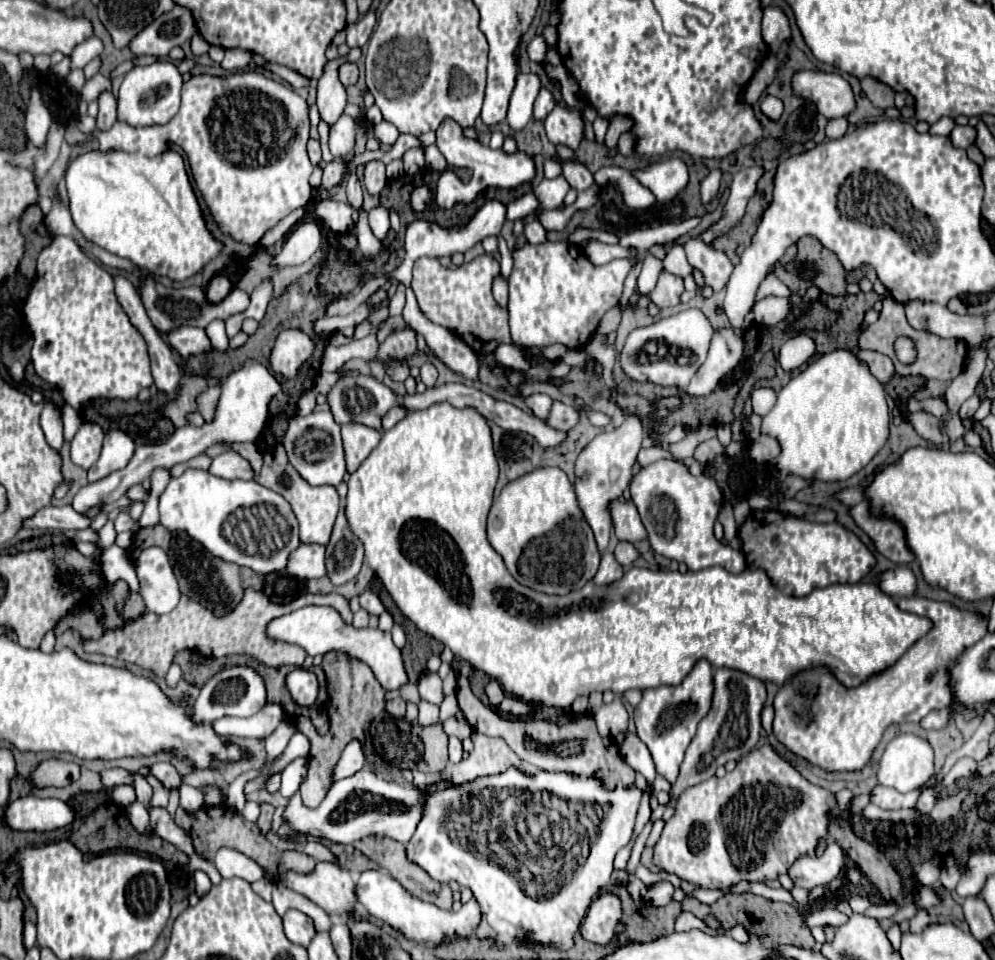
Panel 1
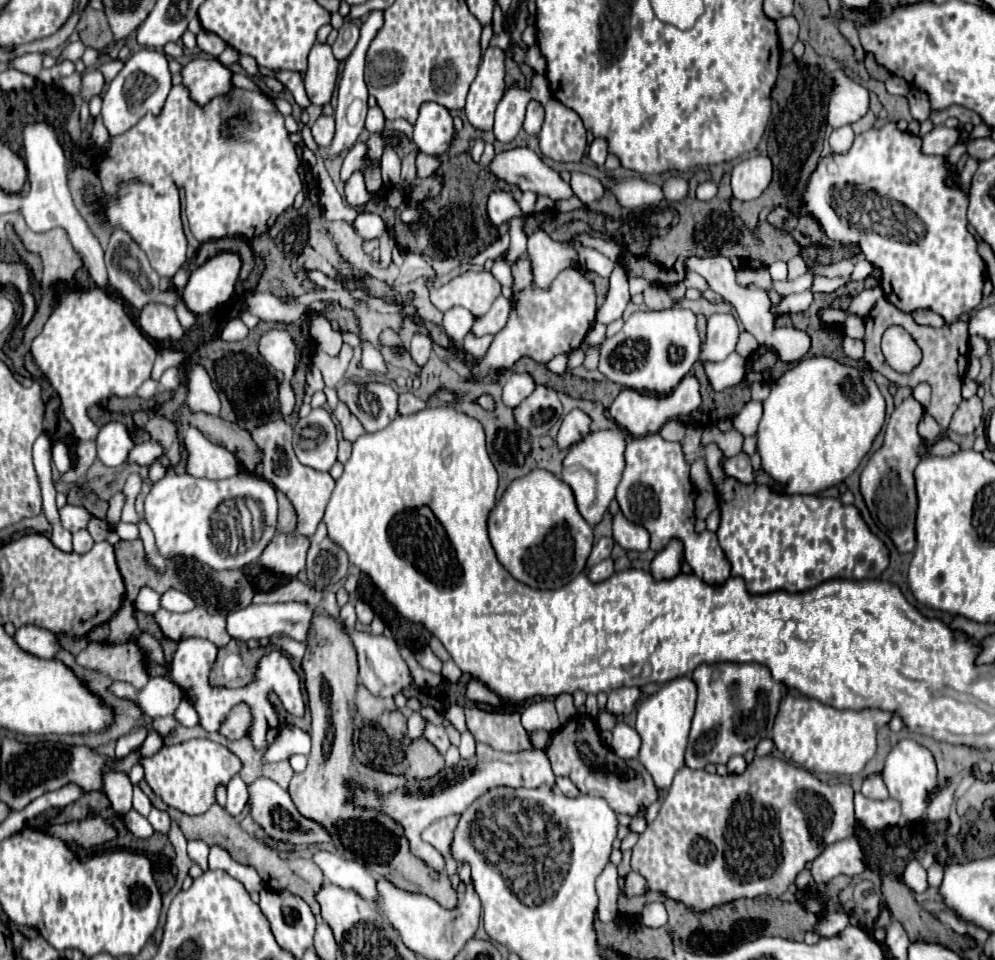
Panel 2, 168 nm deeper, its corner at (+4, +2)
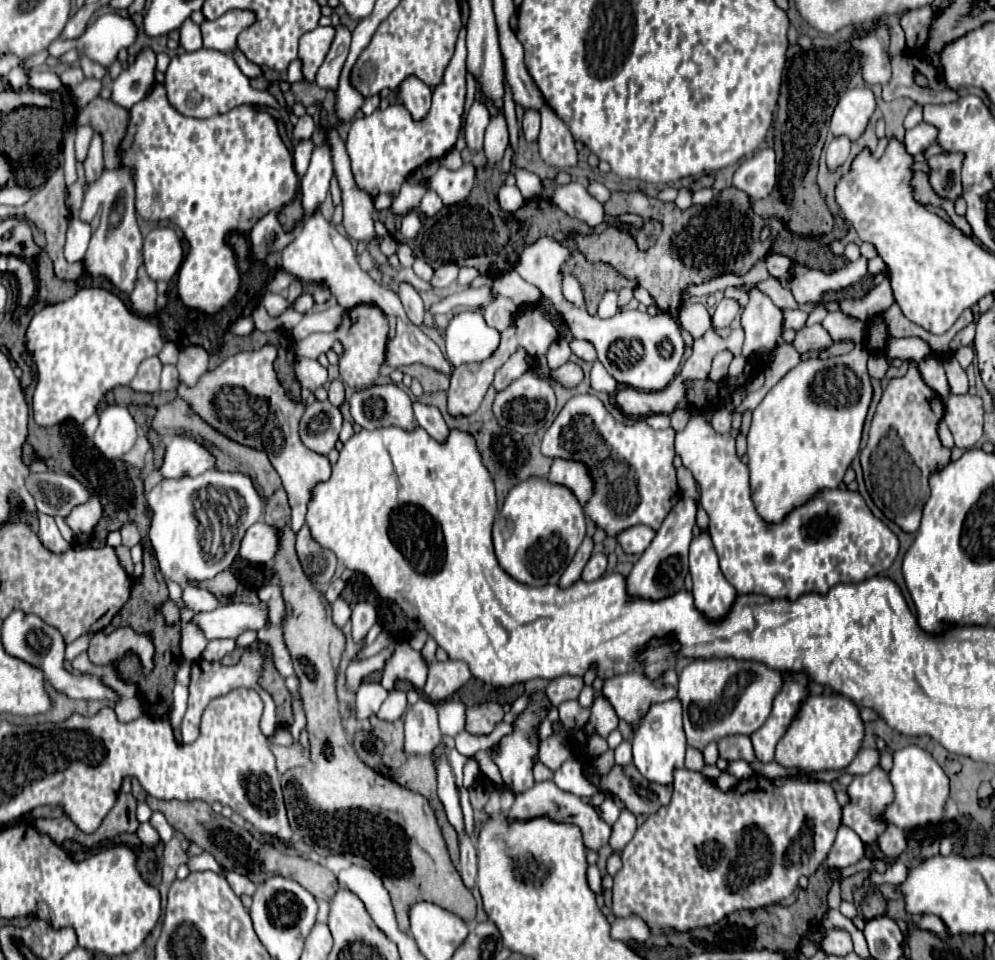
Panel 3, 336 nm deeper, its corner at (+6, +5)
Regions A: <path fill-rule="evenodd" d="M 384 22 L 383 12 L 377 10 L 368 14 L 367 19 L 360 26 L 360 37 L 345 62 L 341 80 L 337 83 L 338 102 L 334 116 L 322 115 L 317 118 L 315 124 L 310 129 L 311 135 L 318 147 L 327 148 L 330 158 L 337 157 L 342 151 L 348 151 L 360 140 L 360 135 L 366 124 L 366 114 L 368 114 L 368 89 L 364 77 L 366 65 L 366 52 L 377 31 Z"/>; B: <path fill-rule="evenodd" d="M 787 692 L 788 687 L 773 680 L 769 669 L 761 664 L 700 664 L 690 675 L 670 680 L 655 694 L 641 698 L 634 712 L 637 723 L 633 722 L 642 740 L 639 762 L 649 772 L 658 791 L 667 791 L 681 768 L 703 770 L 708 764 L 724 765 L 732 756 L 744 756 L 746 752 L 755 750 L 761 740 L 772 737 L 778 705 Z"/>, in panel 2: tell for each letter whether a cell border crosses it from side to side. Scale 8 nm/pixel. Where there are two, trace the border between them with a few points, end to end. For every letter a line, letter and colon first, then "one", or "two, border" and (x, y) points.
A: two, border (334, 116), (335, 131), (328, 148)
B: two, border (690, 674), (696, 685), (696, 700), (689, 724), (683, 757), (684, 766)

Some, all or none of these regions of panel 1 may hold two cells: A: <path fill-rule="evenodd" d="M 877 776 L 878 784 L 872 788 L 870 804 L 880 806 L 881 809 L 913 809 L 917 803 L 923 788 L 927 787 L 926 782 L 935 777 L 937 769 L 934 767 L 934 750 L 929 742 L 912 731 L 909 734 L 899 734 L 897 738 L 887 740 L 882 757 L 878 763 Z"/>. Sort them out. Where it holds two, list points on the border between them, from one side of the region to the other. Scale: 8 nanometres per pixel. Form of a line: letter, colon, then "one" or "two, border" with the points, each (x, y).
A: two, border (879, 783), (893, 787), (900, 792), (918, 788), (922, 789)

